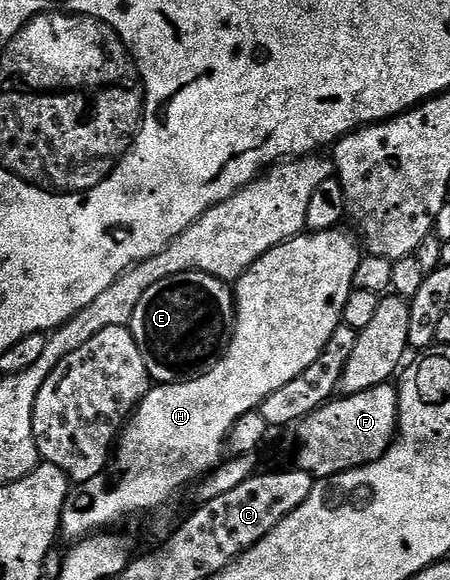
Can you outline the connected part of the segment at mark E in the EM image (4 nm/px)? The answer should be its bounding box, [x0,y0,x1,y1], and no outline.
[129,271,235,385]

